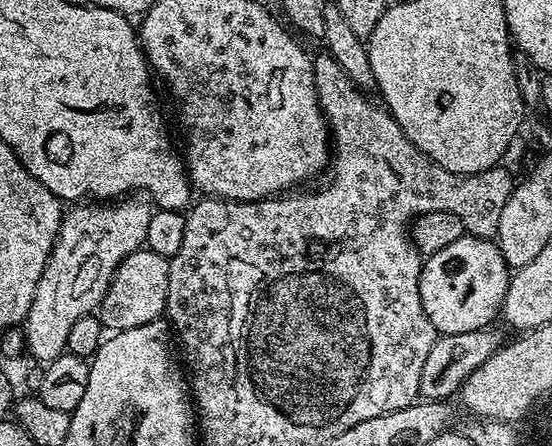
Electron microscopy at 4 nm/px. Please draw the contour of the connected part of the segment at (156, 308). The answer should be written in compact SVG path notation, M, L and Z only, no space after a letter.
M141 248L128 255L116 268L101 302L100 319L103 327L107 331L117 332L159 321L166 312L169 271L170 259L151 250Z

